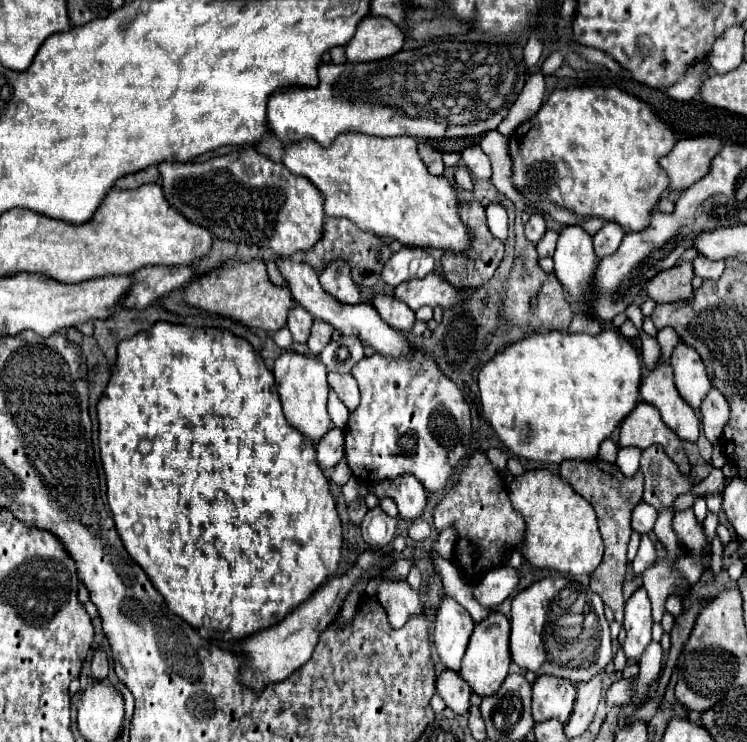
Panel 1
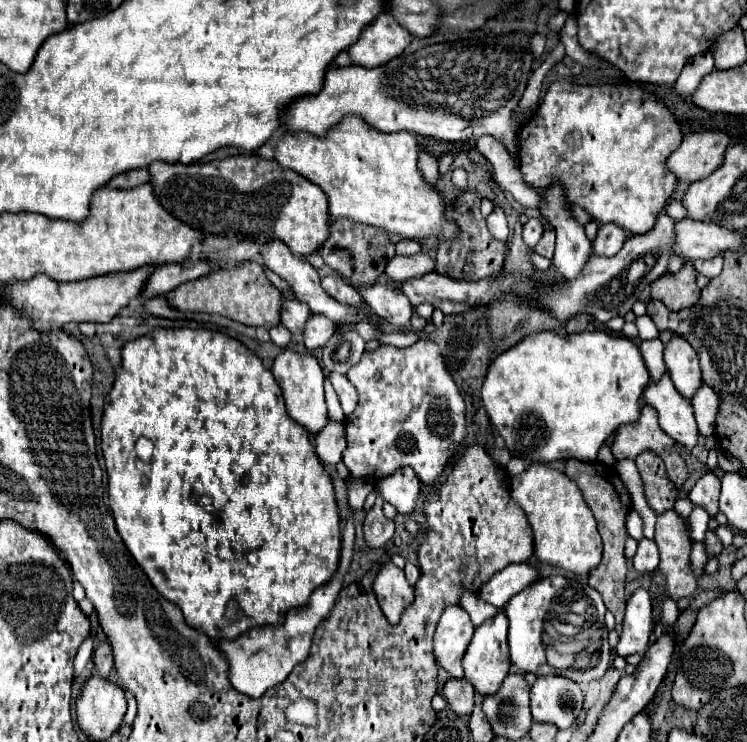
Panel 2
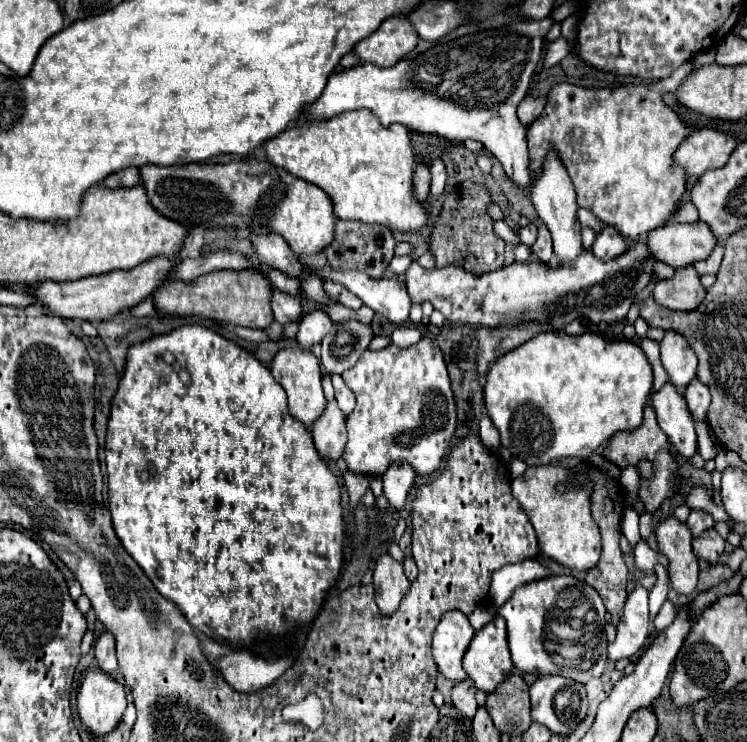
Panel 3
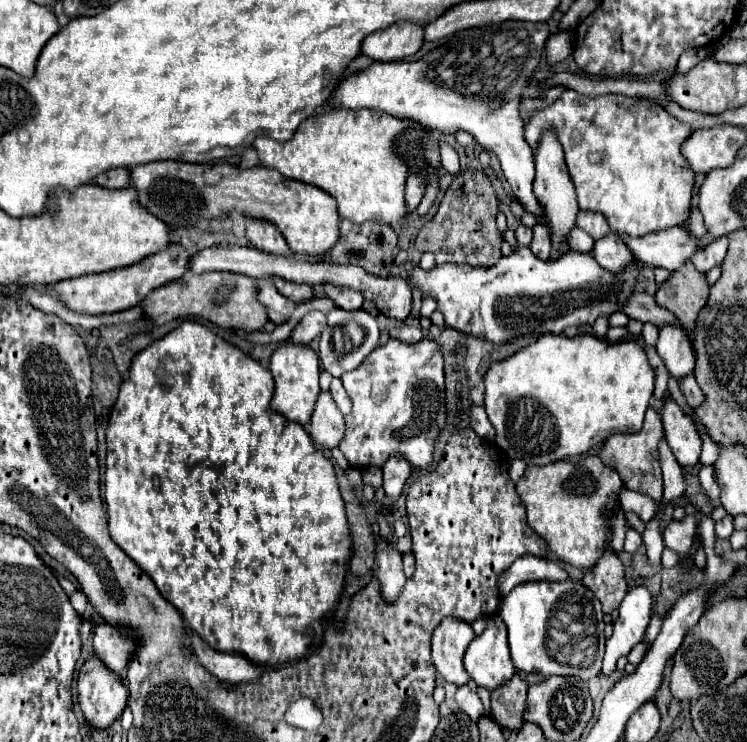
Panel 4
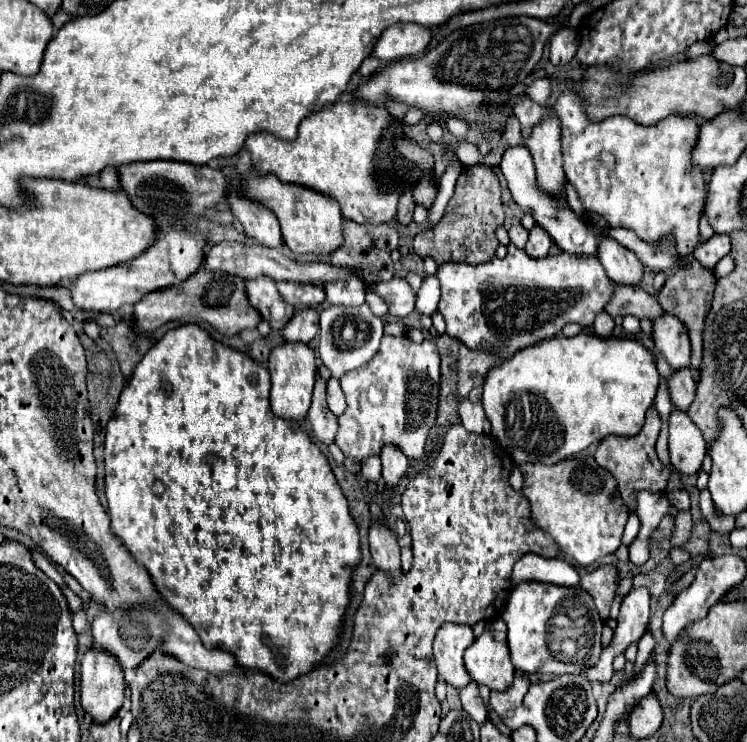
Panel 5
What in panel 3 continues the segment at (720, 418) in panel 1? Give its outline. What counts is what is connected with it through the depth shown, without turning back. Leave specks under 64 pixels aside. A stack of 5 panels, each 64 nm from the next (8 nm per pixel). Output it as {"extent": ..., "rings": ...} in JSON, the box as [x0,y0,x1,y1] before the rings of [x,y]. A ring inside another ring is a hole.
{"extent":[684,380,710,418],"rings":[[[692,380],[684,392],[684,398],[688,402],[688,408],[698,416],[704,418],[704,412],[708,410],[710,404],[710,392],[708,388],[704,388],[704,384],[700,384],[698,380]]]}

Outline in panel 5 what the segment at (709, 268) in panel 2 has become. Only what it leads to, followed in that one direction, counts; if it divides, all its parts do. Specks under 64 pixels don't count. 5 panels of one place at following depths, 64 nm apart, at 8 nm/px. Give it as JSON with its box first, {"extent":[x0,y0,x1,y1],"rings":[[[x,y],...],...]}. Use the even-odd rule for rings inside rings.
{"extent":[694,234,730,268],"rings":[[[714,234],[710,240],[702,242],[694,250],[694,258],[704,266],[714,268],[718,264],[718,260],[724,258],[728,252],[730,252],[730,236],[728,234]]]}

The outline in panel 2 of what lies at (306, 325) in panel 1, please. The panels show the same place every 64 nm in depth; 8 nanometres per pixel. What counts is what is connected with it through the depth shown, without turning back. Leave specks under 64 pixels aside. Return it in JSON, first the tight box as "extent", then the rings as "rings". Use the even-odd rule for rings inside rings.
{"extent":[280,298,310,334],"rings":[[[286,298],[284,304],[280,306],[280,322],[292,332],[292,334],[302,334],[304,324],[310,316],[310,310],[306,304],[302,304],[296,298]]]}

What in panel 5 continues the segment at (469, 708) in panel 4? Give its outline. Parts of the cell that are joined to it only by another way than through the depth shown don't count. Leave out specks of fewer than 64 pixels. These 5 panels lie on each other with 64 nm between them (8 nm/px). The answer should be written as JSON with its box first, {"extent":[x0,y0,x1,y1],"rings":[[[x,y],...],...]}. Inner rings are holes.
{"extent":[460,682,488,724],"rings":[[[470,682],[466,688],[460,690],[460,700],[462,700],[462,708],[478,722],[478,724],[484,724],[486,718],[488,718],[488,712],[486,712],[486,706],[478,694],[478,684],[476,682]]]}

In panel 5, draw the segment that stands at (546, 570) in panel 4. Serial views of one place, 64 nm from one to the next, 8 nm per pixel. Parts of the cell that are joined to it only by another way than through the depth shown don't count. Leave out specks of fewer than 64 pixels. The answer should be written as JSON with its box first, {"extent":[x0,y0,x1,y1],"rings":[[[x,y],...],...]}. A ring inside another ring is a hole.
{"extent":[512,554,580,586],"rings":[[[536,554],[524,556],[524,560],[516,564],[514,576],[512,576],[514,582],[536,580],[536,582],[546,582],[554,586],[578,586],[578,578],[580,578],[578,570],[570,562],[562,558],[546,560]]]}

